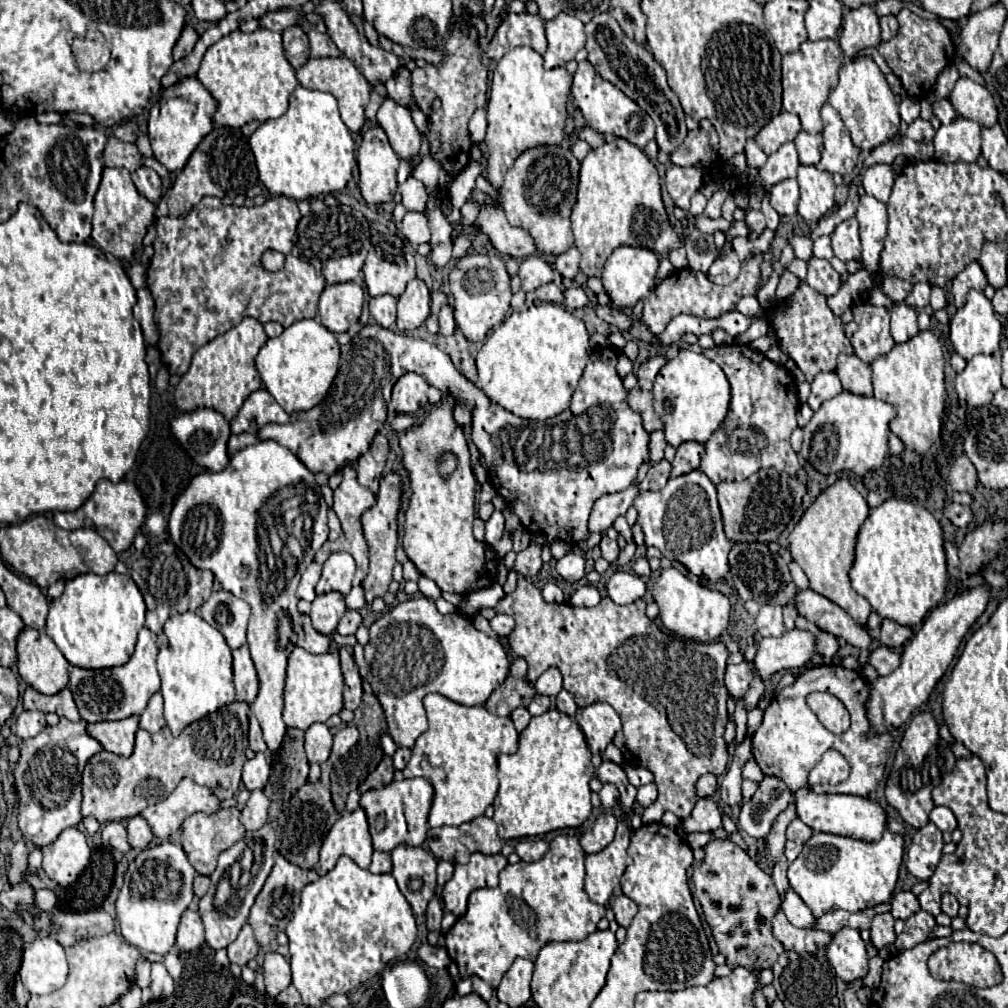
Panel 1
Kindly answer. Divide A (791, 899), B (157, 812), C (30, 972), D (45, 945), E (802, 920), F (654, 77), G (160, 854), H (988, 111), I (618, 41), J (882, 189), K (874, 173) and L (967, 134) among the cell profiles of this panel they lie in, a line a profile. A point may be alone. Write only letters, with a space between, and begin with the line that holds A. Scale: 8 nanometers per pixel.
A E
B
C D
F I
G
H
J K
L

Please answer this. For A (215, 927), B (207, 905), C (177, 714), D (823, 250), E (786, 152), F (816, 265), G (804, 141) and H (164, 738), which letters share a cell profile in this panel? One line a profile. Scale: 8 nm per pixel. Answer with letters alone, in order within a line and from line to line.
A B
C
D
E
F
G
H

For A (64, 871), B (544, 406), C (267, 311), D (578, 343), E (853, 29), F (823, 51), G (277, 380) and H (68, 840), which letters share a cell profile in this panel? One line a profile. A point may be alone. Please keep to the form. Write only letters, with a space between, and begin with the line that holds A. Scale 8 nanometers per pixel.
A H
B D
C
E
F
G

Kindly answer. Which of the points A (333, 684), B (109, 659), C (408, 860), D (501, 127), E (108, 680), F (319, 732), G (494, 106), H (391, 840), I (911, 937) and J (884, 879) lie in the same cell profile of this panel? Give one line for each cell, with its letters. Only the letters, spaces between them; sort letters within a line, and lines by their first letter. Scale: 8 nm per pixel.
A
B
C
D G
E
F
H
I
J

